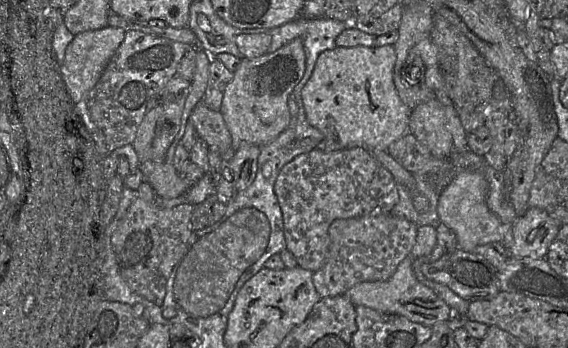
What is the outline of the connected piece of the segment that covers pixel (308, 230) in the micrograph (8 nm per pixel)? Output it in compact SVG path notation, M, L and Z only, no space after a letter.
M364 147L335 151L315 148L300 154L280 170L274 184L274 192L282 211L286 249L294 255L298 266L311 272L322 268L328 259L328 228L335 219L361 217L372 212L390 214L399 200L397 183L392 174L379 163L372 150Z

